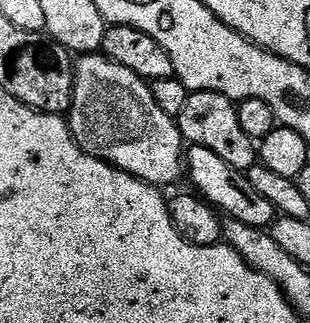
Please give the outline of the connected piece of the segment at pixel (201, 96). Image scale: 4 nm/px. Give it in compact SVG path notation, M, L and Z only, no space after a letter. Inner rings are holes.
M193 90L186 100L186 108L182 108L178 119L180 134L189 147L201 146L210 148L214 156L226 160L230 168L247 172L258 162L257 139L246 136L242 123L238 121L237 103L224 94L209 90Z

